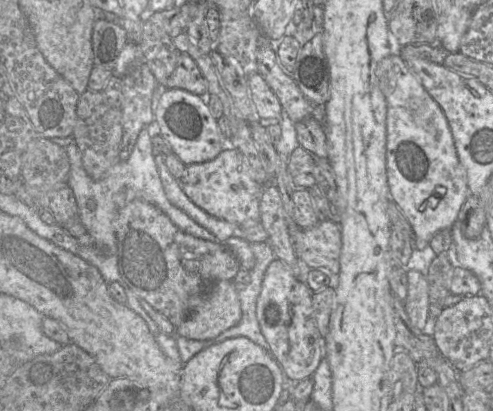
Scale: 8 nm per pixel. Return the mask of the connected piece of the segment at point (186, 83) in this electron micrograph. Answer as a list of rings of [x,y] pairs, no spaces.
[[[183,52],[178,57],[176,68],[166,80],[165,88],[184,89],[201,96],[205,102],[207,95],[210,95],[207,92],[207,81],[198,65],[190,55]]]

